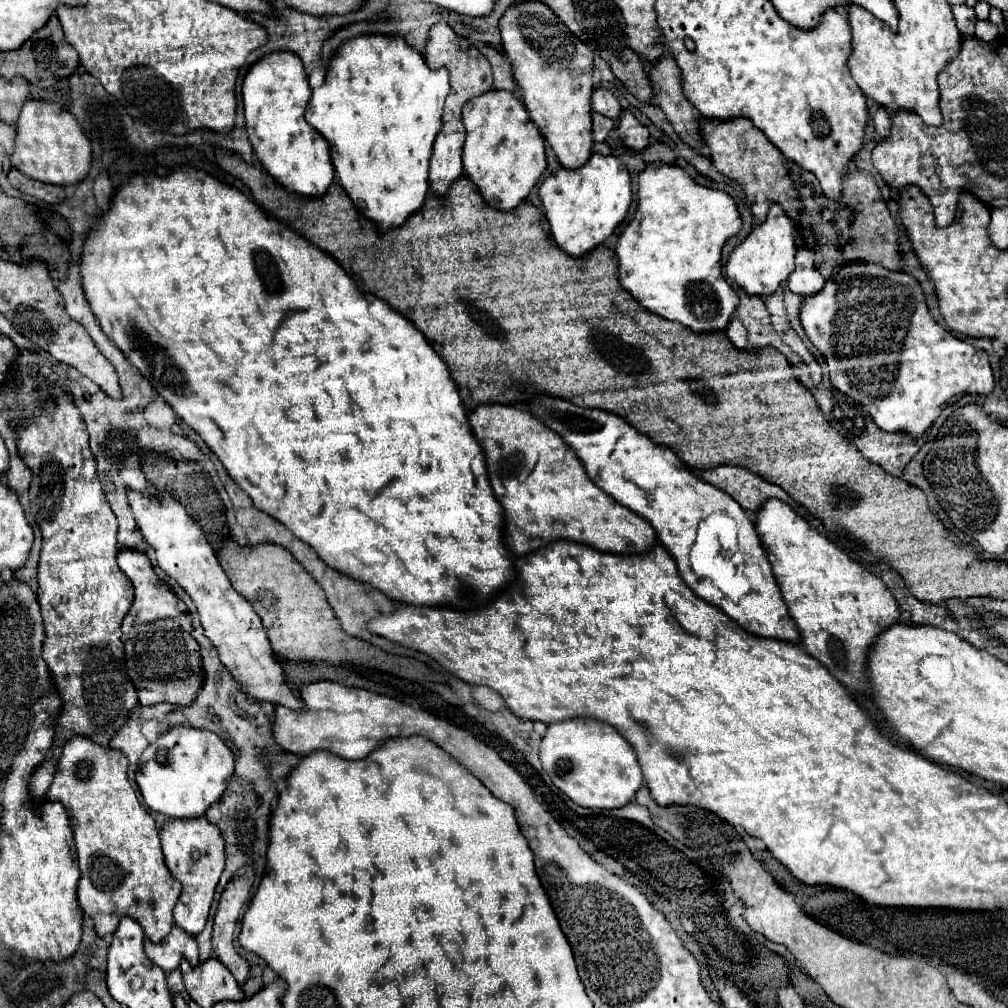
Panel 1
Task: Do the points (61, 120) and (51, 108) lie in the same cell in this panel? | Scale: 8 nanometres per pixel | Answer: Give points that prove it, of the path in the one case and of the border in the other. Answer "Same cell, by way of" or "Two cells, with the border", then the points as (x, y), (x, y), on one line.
Same cell, by way of (52, 117)

